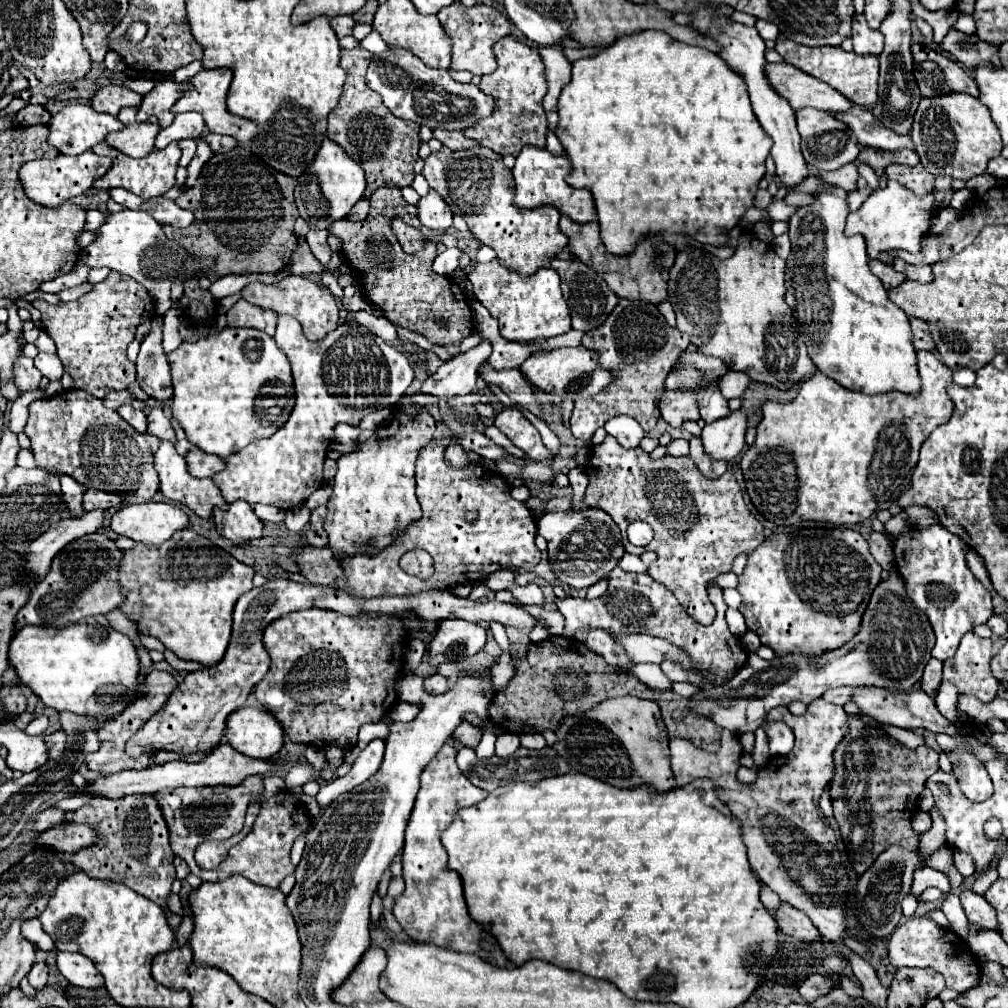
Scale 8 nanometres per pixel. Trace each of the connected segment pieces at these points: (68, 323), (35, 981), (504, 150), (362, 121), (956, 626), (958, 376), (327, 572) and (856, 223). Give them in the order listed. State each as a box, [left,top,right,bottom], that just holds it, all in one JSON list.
[[33,272,155,398],[29,962,49,990],[463,36,549,156],[327,46,421,221],[893,524,993,660],[953,368,975,386],[295,548,341,584],[845,180,933,258]]

